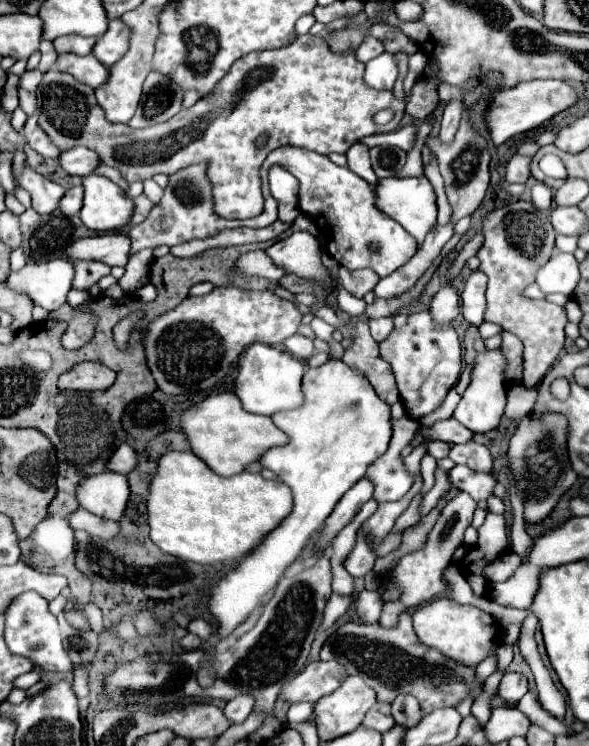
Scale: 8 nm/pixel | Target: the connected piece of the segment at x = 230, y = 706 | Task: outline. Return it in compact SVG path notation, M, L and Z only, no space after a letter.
M237 696L227 702L227 706L223 708L223 714L231 724L243 724L247 720L247 716L251 714L251 710L253 710L253 698Z

